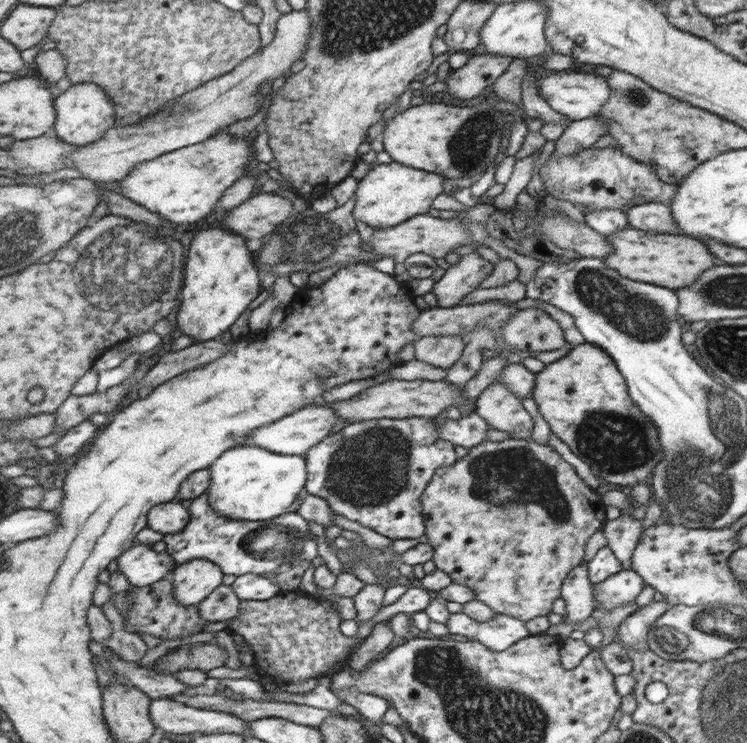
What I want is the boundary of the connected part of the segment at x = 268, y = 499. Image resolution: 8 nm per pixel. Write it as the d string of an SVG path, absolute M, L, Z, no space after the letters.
M237 445L222 455L210 469L211 485L208 490L209 504L219 516L231 520L269 521L287 512L287 508L297 500L301 490L306 489L308 480L308 464L306 457L285 455L270 452L269 449L255 445Z

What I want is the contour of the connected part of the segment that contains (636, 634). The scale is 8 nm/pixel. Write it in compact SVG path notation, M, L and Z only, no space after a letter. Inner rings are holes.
M662 600L660 602L651 601L647 606L633 611L627 618L624 618L618 626L618 640L632 650L645 650L648 648L646 638L653 623L665 611L670 608L670 604Z

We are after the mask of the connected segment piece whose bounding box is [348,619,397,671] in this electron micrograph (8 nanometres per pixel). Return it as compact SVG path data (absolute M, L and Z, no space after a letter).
M389 619L374 623L364 643L350 656L348 666L352 671L363 670L364 666L385 653L395 642L397 640L389 629Z

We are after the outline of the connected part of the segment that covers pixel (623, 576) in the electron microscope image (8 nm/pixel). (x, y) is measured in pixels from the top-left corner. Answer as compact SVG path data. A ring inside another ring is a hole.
M621 569L592 586L593 610L611 610L617 606L633 603L633 600L644 588L642 578L629 569Z

